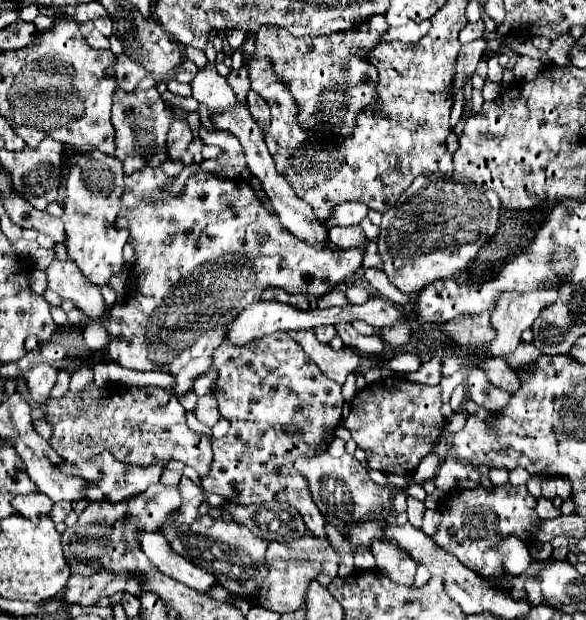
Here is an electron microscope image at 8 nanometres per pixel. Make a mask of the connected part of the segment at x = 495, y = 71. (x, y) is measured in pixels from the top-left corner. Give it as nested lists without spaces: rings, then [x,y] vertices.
[[[492,55],[490,57],[490,61],[488,61],[488,77],[492,79],[492,81],[500,81],[502,79],[502,73],[504,73],[504,67],[500,65],[500,61],[498,61],[498,55]]]

